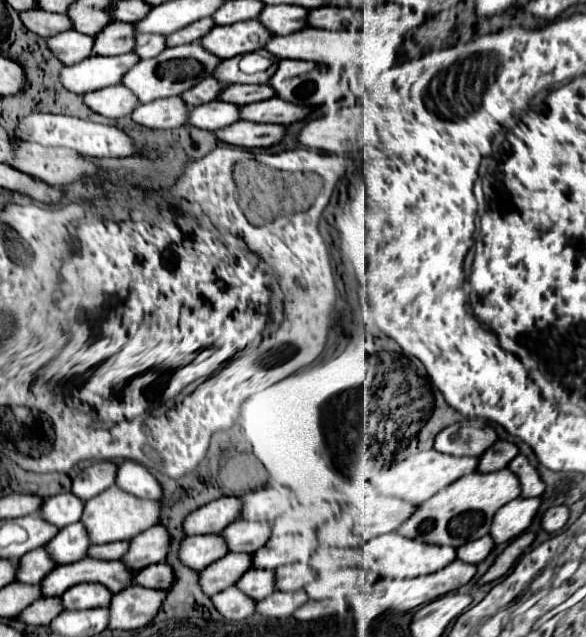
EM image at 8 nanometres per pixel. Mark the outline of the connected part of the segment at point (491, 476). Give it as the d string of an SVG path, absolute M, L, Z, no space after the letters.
M502 469L496 473L476 471L466 475L464 479L454 481L450 487L446 487L446 491L434 495L434 499L420 503L418 515L412 515L398 529L398 533L412 539L422 539L426 543L446 543L452 547L460 547L468 541L476 541L488 535L496 511L516 497L520 497L520 483L518 483L518 475L514 475L510 469Z

